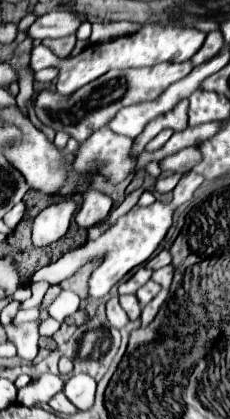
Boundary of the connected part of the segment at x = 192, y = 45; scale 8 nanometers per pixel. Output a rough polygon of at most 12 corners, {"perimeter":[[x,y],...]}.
{"perimeter":[[158,24],[74,58],[32,48],[34,72],[56,68],[56,90],[74,94],[112,68],[190,60],[206,34]]}

